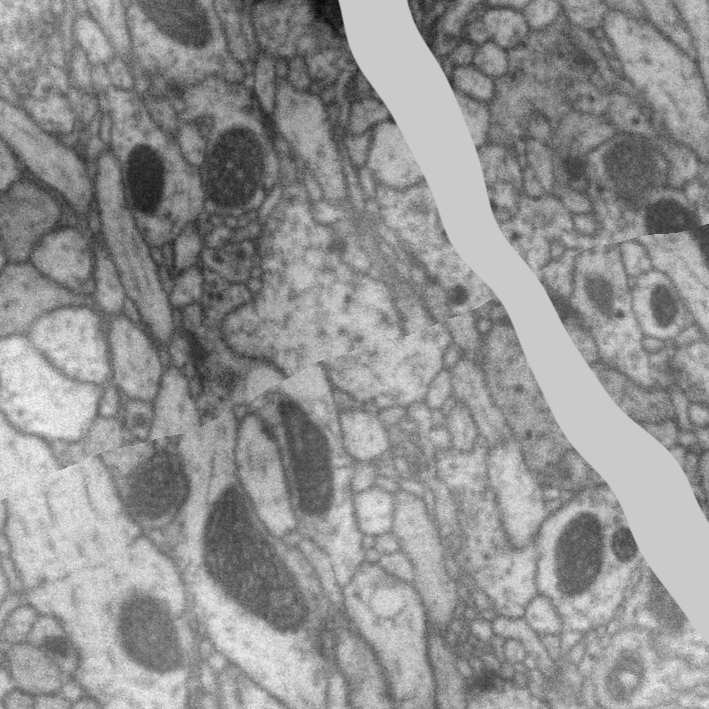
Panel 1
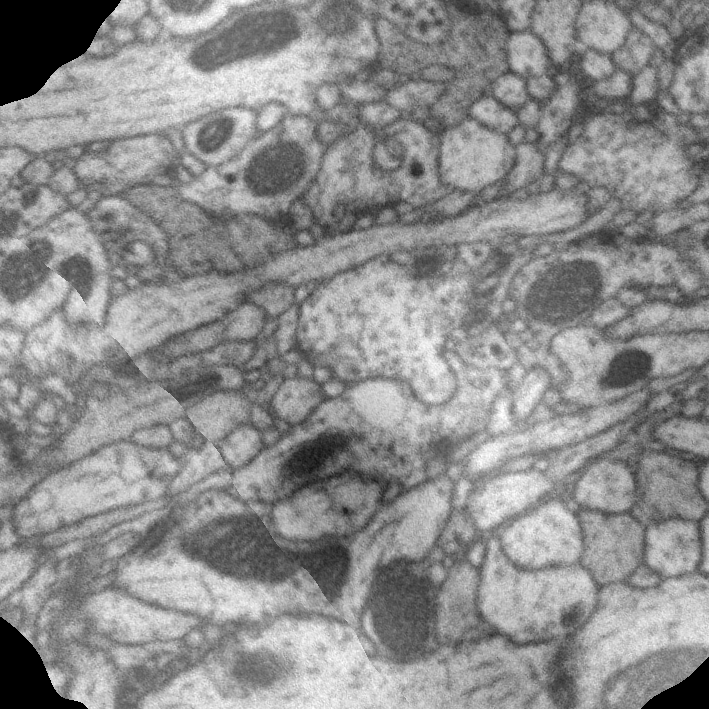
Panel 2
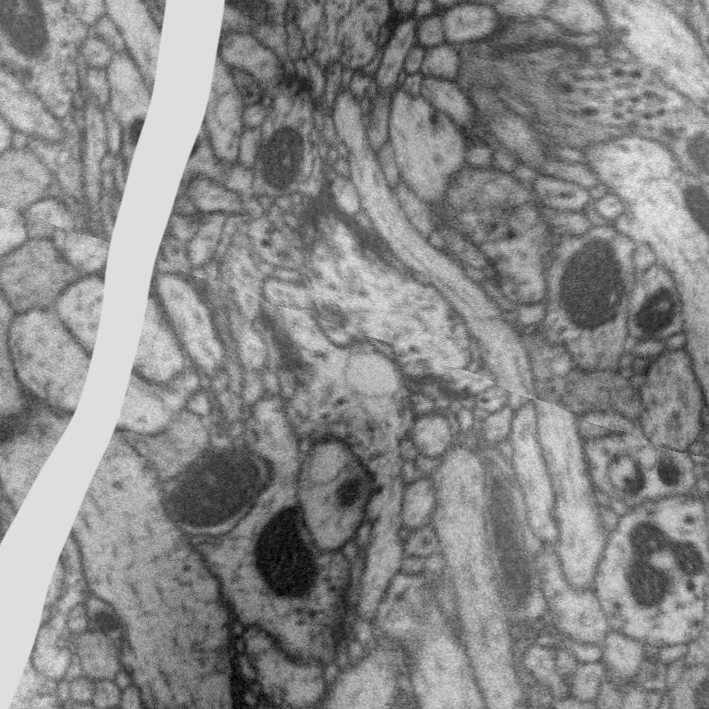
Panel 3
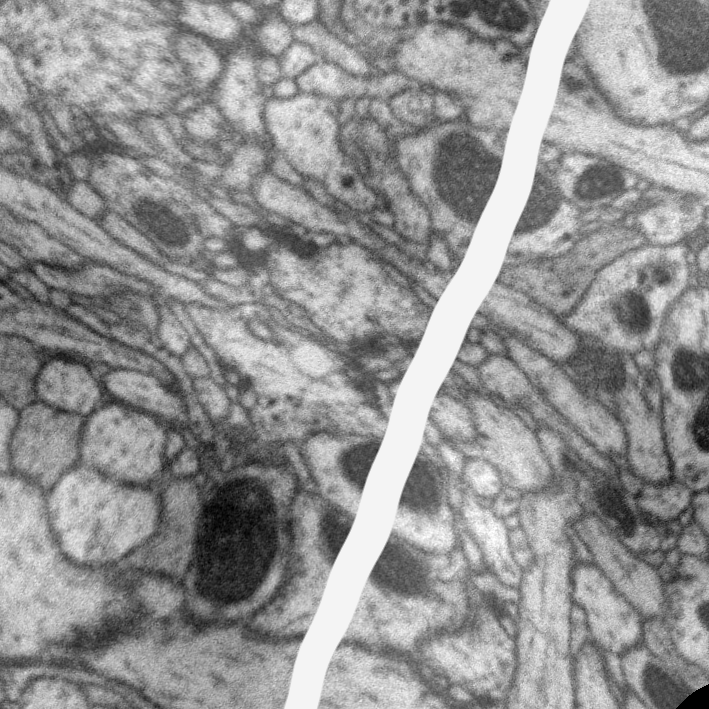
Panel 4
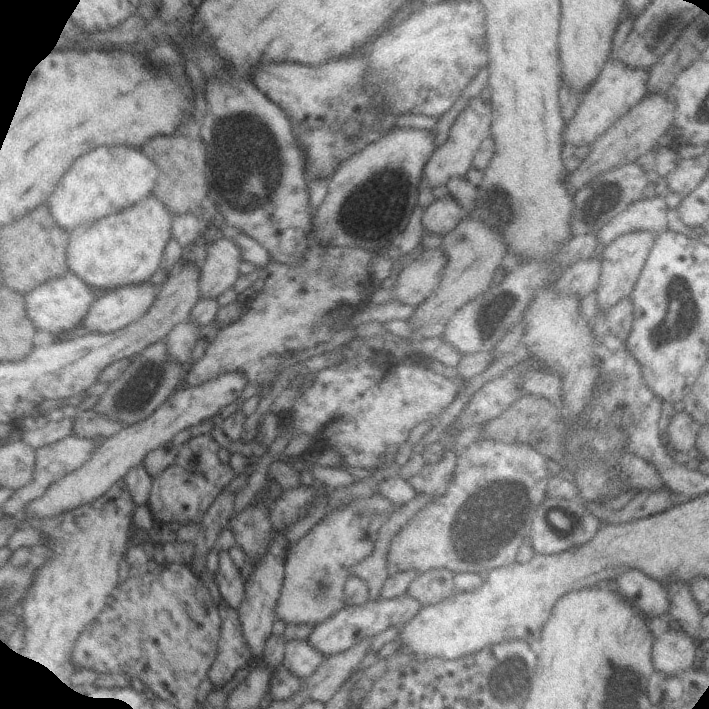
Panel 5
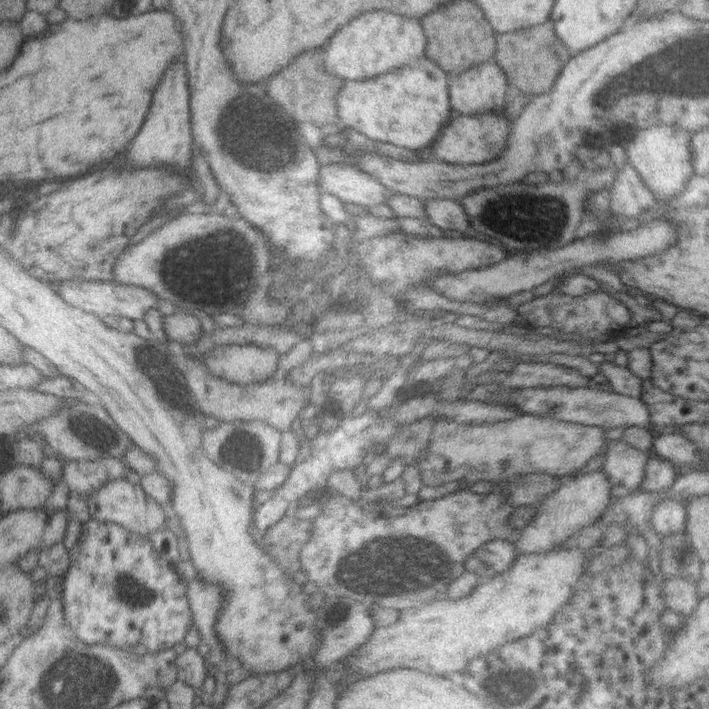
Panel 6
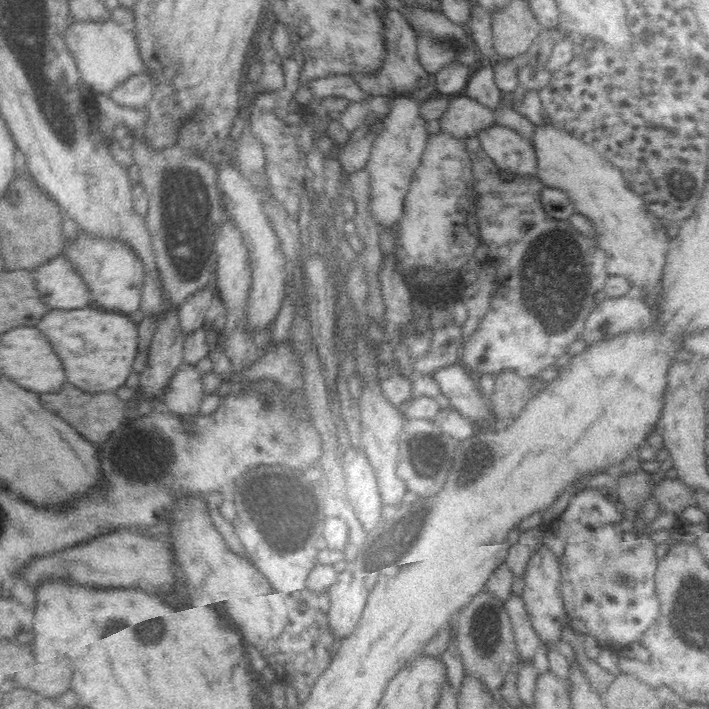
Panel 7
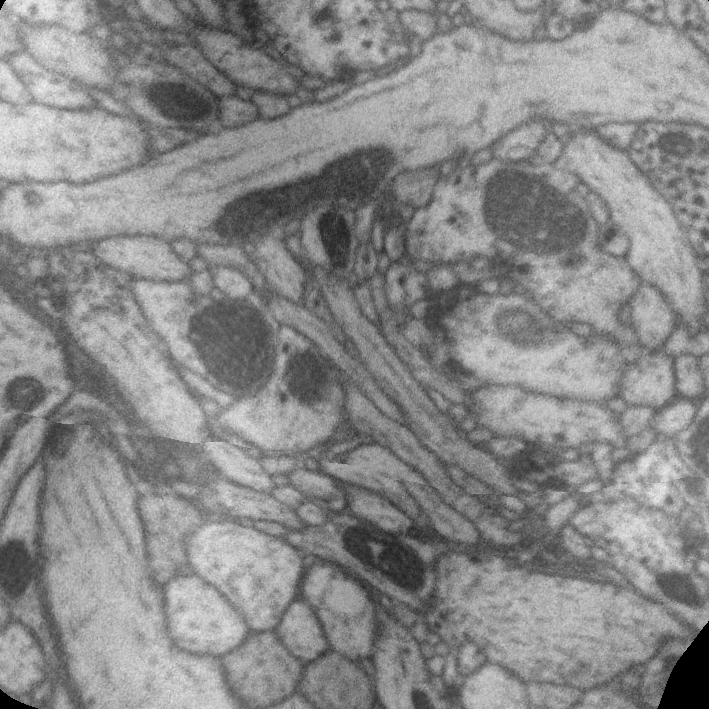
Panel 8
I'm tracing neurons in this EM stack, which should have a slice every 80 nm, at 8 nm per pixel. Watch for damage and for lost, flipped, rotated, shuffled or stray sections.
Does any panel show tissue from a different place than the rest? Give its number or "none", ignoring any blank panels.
none

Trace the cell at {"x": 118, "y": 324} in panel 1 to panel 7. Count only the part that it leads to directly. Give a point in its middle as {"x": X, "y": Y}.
{"x": 116, "y": 280}

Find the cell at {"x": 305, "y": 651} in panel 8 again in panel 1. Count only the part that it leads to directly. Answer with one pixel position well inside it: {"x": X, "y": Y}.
{"x": 64, "y": 255}

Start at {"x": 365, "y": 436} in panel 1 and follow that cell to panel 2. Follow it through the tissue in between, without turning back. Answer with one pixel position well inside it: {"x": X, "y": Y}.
{"x": 295, "y": 398}

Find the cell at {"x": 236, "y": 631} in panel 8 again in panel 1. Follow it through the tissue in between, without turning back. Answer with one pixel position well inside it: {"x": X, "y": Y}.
{"x": 39, "y": 399}

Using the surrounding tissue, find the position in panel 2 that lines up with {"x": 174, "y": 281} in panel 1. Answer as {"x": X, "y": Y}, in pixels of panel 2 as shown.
{"x": 517, "y": 413}

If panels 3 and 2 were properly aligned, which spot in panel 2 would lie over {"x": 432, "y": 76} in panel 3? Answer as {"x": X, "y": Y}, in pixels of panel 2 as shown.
{"x": 504, "y": 110}

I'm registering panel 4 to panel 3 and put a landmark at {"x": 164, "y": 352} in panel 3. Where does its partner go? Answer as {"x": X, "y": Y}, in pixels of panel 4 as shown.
{"x": 146, "y": 441}

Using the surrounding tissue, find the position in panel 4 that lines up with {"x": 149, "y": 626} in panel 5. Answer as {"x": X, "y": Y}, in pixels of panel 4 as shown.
{"x": 62, "y": 50}

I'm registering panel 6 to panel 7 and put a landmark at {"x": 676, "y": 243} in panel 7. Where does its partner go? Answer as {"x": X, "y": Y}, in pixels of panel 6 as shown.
{"x": 432, "y": 677}

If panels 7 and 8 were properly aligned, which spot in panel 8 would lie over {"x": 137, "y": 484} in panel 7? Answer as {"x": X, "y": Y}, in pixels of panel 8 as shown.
{"x": 128, "y": 442}

